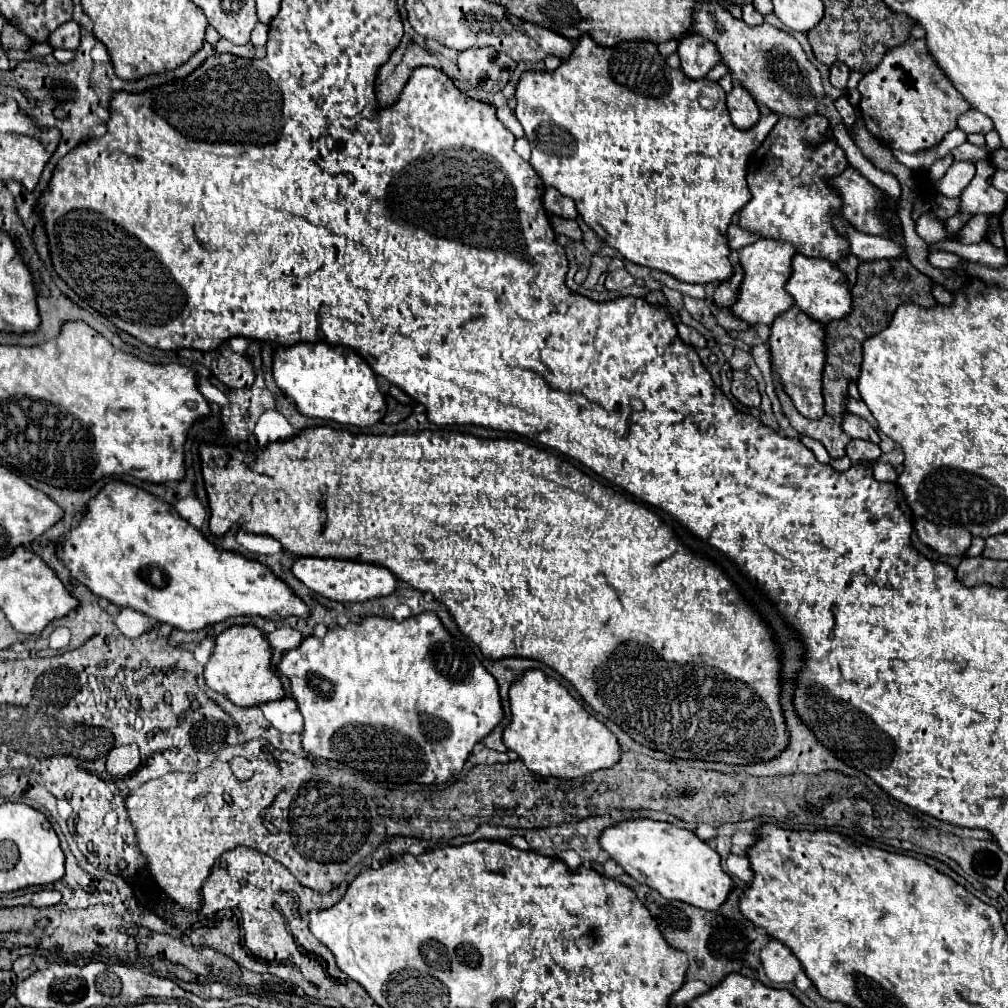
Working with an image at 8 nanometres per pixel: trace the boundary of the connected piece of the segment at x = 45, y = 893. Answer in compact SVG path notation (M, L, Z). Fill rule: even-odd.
M40 890L34 892L34 906L36 908L44 908L44 906L54 906L62 902L62 894L56 890Z

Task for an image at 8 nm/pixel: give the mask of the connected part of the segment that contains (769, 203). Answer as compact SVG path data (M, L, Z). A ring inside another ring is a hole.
M820 114L804 118L804 122L796 122L796 118L778 120L748 162L746 180L752 200L742 208L738 222L746 230L758 232L762 238L788 242L804 256L824 258L838 266L840 260L852 252L848 238L832 224L834 218L842 216L842 198L840 192L830 186L830 180L844 172L850 162L834 136L824 142L828 128L828 118ZM804 138L812 138L812 146L808 146Z

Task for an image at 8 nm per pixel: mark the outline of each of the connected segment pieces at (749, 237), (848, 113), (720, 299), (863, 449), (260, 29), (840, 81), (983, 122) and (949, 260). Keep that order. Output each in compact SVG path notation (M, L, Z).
M730 224L730 226L728 226L728 236L726 236L726 240L728 240L728 248L730 248L730 250L738 250L738 248L742 248L742 246L748 246L748 244L756 242L758 238L760 238L758 234L746 232L746 230L742 230L738 224Z
M838 98L838 100L834 102L834 106L836 106L836 110L840 112L840 116L844 118L846 128L850 130L850 128L852 128L852 124L854 124L854 120L856 120L856 112L854 112L852 104L848 102L848 98Z
M734 260L734 274L732 274L728 280L724 280L724 282L718 284L718 288L714 290L712 300L714 300L716 304L728 308L728 306L736 300L736 288L738 288L740 280L742 280L742 270L740 270L740 266L738 266L736 260Z
M850 440L846 446L846 454L852 462L860 462L860 460L878 460L882 450L878 444L874 442L864 442L864 440Z
M258 22L256 28L252 30L252 44L256 46L266 46L266 40L268 40L268 26Z
M836 62L836 64L830 68L830 84L832 84L834 88L846 90L848 78L850 78L850 70L848 70L848 66L844 66L842 62Z
M968 110L964 114L960 114L958 118L958 128L964 130L966 134L972 134L972 132L980 132L980 134L986 134L992 130L992 120L988 116L984 116L982 112L978 110Z
M930 252L928 260L930 260L930 264L932 264L932 266L942 268L942 270L956 268L956 266L958 266L958 262L962 262L962 258L960 258L960 256L950 254L950 252Z

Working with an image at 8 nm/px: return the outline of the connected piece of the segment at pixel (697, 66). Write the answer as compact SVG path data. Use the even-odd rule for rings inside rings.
M688 34L680 40L678 56L682 62L682 72L692 80L704 78L710 68L720 62L716 46L698 34Z

